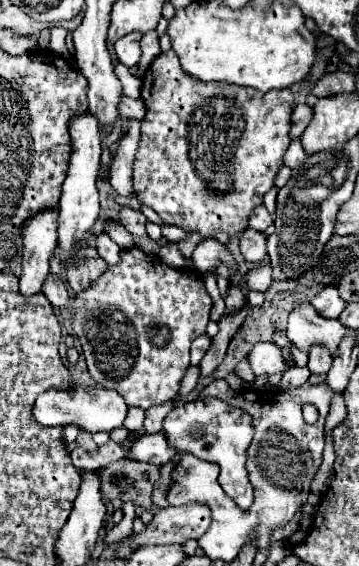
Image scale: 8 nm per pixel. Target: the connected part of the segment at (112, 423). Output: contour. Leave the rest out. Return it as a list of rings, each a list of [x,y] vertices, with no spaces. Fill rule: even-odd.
[[[101,386],[95,388],[73,388],[69,392],[55,392],[49,390],[41,394],[35,400],[33,416],[43,426],[67,426],[77,424],[89,432],[111,432],[113,428],[119,428],[127,418],[127,404],[123,402],[121,394],[115,394],[115,390],[107,390]]]

